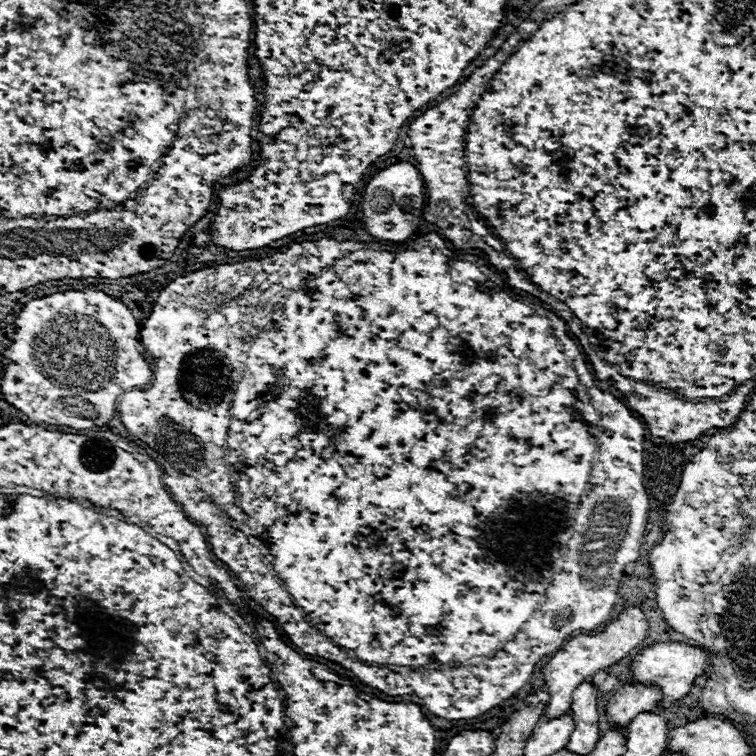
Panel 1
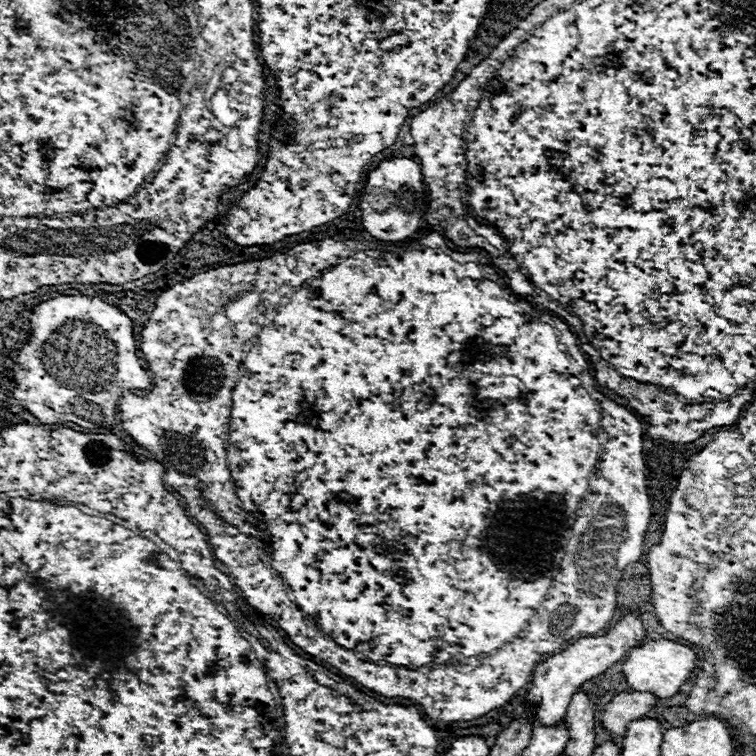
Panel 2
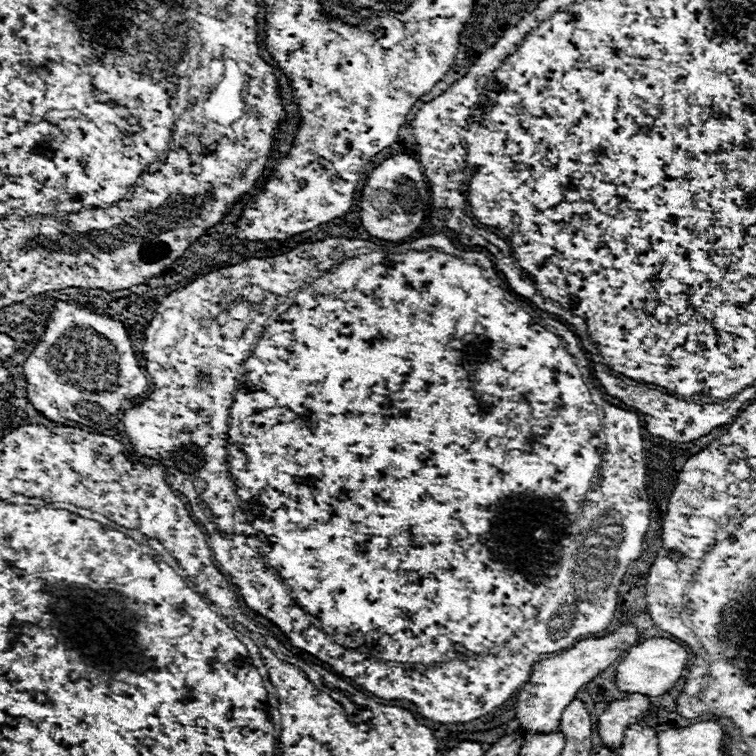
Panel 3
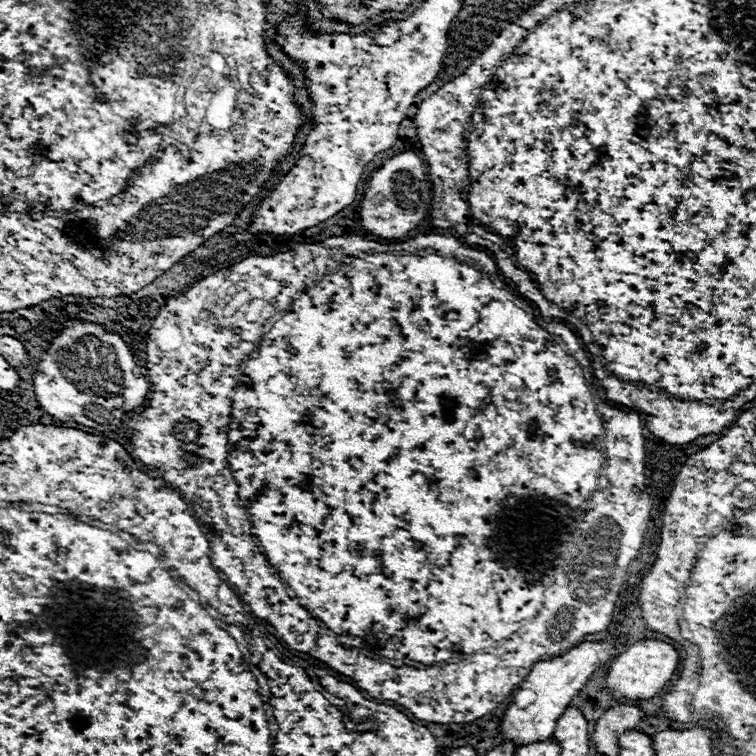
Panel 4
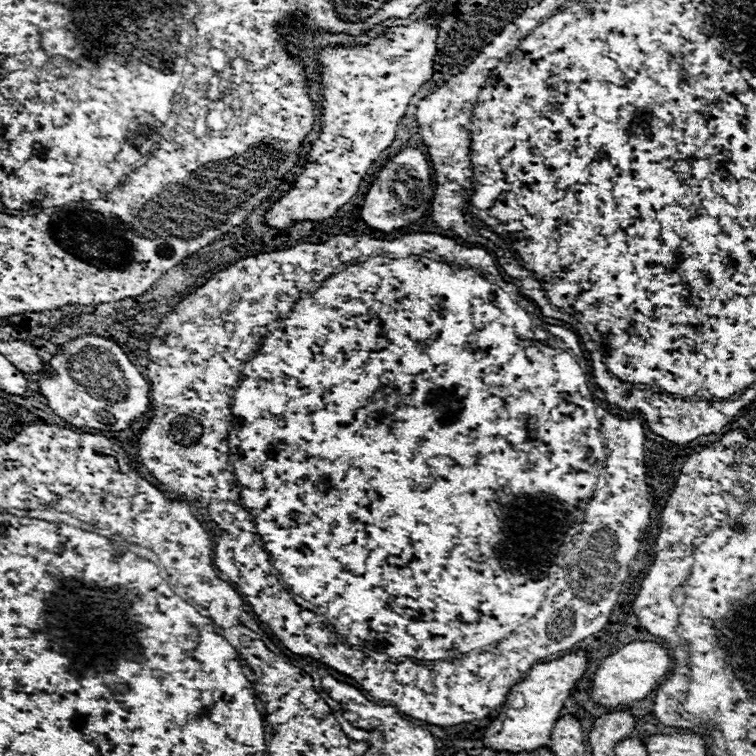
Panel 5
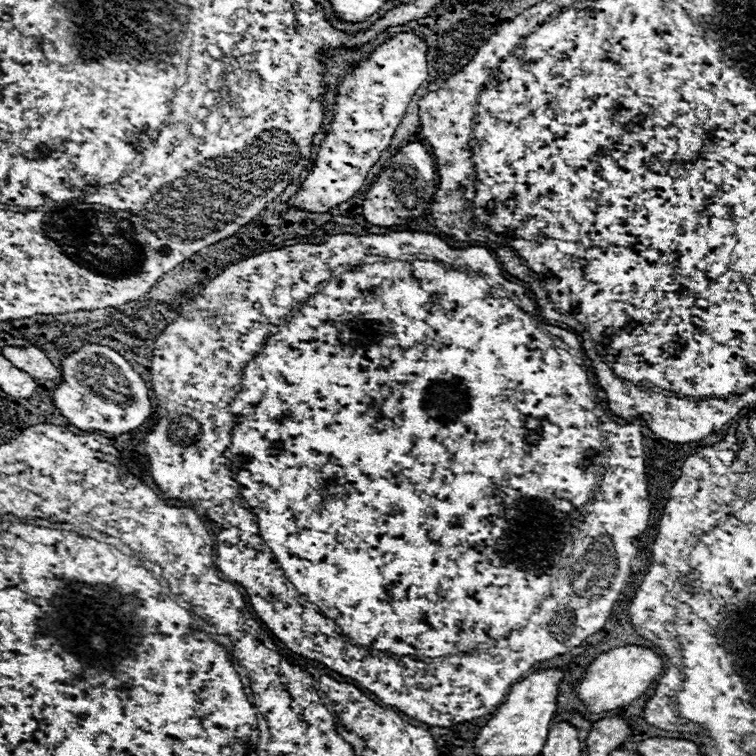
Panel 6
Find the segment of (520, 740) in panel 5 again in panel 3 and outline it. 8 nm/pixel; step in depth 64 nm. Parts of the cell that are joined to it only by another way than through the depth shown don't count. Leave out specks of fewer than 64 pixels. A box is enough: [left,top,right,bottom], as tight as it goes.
[514,624,636,734]

